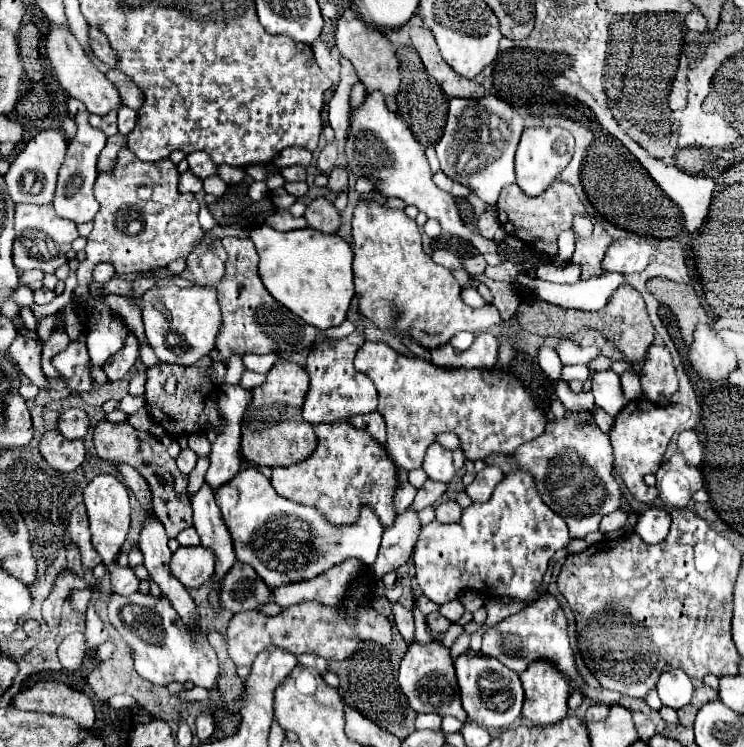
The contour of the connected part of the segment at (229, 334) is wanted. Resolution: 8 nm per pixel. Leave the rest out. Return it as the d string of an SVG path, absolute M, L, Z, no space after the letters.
M223 238L223 248L227 252L225 278L221 288L217 288L219 308L221 308L221 332L217 336L215 352L219 362L227 362L233 354L269 354L287 348L307 348L317 338L317 328L305 324L299 316L281 306L261 284L257 264L259 256L249 238Z

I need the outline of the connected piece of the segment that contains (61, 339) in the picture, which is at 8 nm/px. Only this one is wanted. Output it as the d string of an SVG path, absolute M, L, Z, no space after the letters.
M57 320L55 326L53 326L53 332L49 336L49 340L43 344L43 352L41 352L41 368L45 372L45 376L49 378L57 378L57 370L51 366L51 358L55 354L59 354L61 350L65 350L69 344L69 336L65 332L65 324L63 320Z

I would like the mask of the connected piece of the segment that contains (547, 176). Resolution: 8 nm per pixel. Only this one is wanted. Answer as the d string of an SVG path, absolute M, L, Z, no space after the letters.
M525 128L521 134L521 142L517 146L515 154L515 174L517 174L517 186L529 194L537 196L547 190L547 186L561 174L561 170L569 164L573 156L575 140L569 130L565 128Z

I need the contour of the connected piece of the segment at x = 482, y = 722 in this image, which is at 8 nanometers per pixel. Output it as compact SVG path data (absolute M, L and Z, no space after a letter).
M469 648L455 658L455 674L461 692L461 702L469 720L485 728L509 728L521 716L523 688L519 676L505 664L501 664L497 658L483 656L481 652Z

